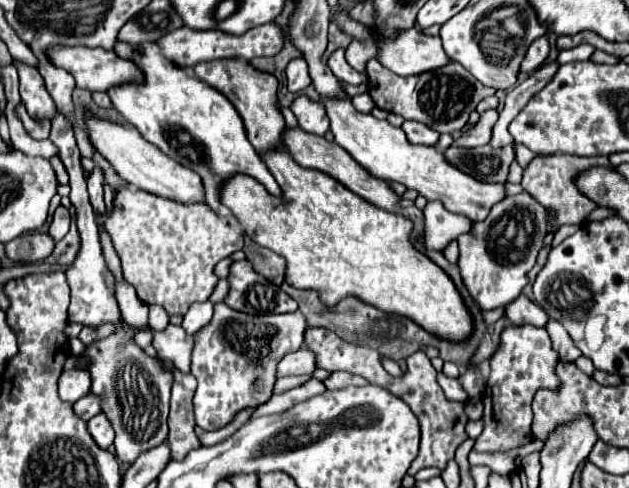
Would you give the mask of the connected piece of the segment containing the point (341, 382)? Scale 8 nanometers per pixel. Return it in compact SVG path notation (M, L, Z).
M332 372L324 380L324 386L328 390L340 390L340 388L346 388L346 386L366 386L366 384L368 382L362 376L356 376L356 374L350 374L350 372Z

